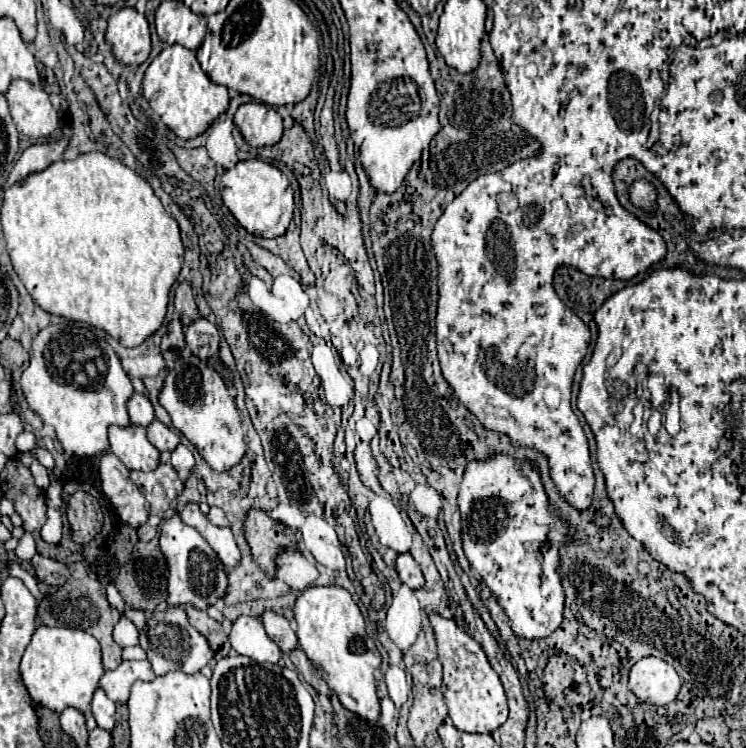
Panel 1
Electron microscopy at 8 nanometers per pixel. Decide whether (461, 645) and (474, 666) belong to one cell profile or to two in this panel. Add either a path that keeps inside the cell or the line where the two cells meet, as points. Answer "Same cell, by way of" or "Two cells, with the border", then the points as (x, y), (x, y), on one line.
Same cell, by way of (470, 663)

